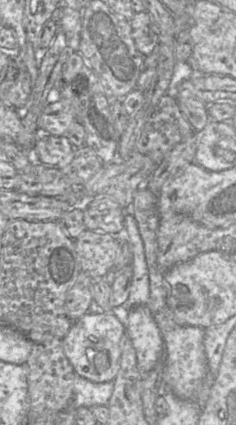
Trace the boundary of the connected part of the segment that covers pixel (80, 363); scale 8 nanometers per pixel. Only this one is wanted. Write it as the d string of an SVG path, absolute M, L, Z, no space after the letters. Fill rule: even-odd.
M113 312L101 314L85 313L73 324L62 339L63 350L75 373L92 382L111 382L120 368L122 338L126 332L124 324Z

